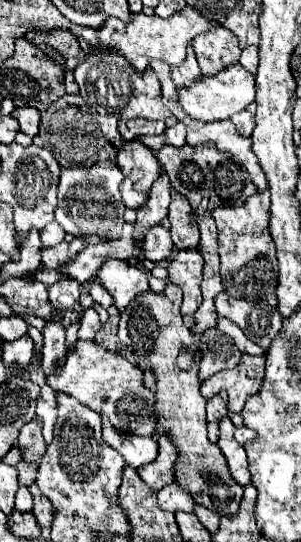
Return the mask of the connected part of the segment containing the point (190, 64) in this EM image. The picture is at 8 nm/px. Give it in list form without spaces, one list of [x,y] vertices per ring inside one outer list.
[[[187,46],[185,62],[179,64],[179,66],[173,66],[169,74],[171,74],[171,80],[175,82],[175,86],[189,86],[201,74],[199,64],[195,60],[195,52],[193,52],[191,46]]]

